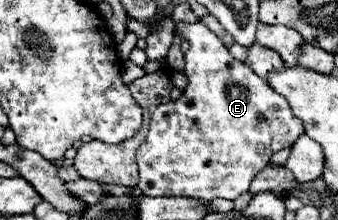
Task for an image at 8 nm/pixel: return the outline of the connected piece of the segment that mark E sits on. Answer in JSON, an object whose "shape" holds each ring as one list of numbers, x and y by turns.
{"shape":[[197,21,197,23,193,23,193,25,179,23,179,25,177,25,177,31,179,31,179,33,183,35,183,39,187,39,189,45,191,45,189,51,185,53,185,69,183,69,185,75,187,75,187,79,189,79,189,83,187,83,183,95,181,95,177,101,169,101,169,103,159,105,159,107,155,109,155,113,151,115,147,139,145,139,145,143,137,149,137,165,139,165,139,185,137,185,137,187,141,189,143,195,151,195,151,197,191,197,191,199,203,199,203,201,213,201,213,199,219,199,219,197,221,197,221,199,237,199,241,193,249,191,251,181,253,181,255,175,269,163,269,159,271,159,271,155,273,155,275,151,281,151,281,149,285,149,285,147,291,147,291,145,299,139,299,135,303,135,303,123,301,123,299,117,295,117,295,115,291,113,291,107,287,105,287,101,285,101,281,95,277,95,277,93,267,85,265,79,261,79,259,75,255,75,255,73,251,71,251,67,247,67,245,63,237,61,237,59,227,51,227,47,221,43,221,39,219,39,215,33,211,33,201,21]]}

